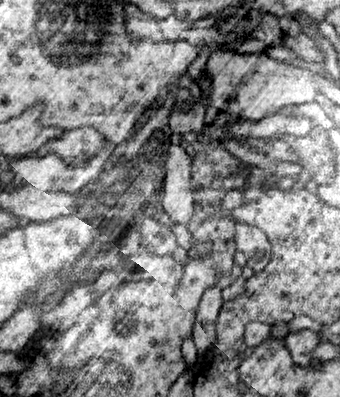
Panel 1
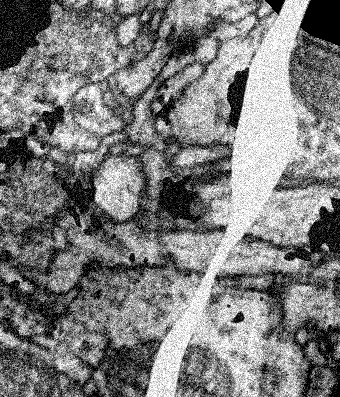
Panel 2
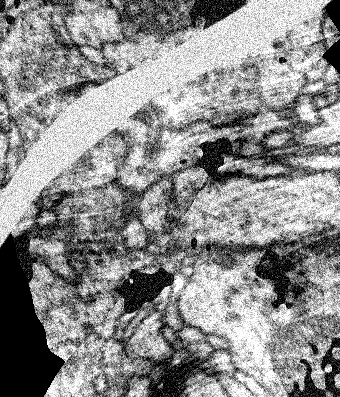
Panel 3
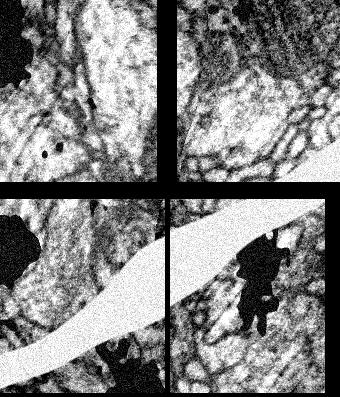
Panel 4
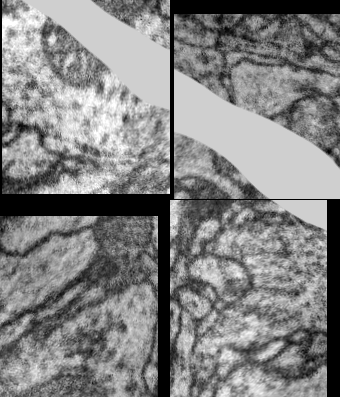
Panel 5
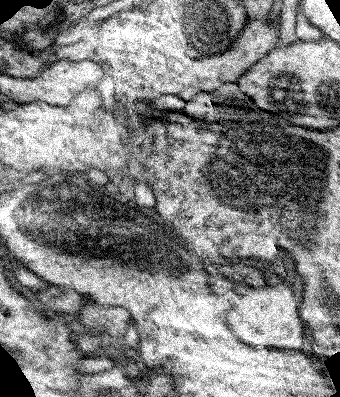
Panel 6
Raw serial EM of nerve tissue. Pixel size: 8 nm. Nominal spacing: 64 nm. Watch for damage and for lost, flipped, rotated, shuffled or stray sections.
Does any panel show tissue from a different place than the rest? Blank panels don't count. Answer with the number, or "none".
6

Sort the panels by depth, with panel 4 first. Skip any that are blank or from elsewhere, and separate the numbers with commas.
4, 3, 2, 5, 1

